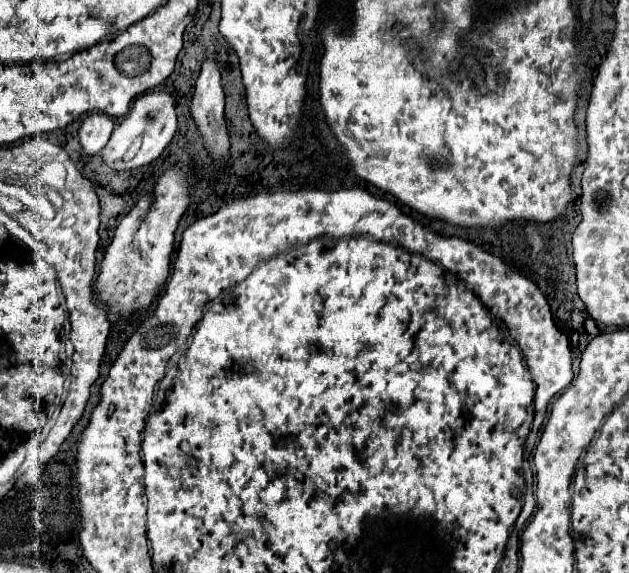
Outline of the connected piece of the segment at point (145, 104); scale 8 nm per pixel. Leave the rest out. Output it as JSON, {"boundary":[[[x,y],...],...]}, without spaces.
{"boundary":[[[145,92],[135,100],[133,110],[123,118],[123,122],[115,126],[109,142],[105,144],[99,156],[111,170],[133,170],[151,164],[155,158],[159,158],[175,132],[177,114],[173,96],[169,92]]]}

